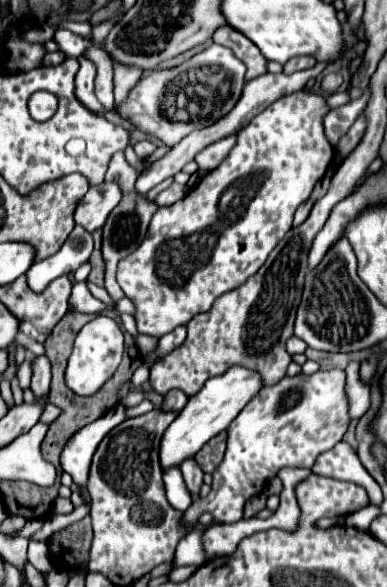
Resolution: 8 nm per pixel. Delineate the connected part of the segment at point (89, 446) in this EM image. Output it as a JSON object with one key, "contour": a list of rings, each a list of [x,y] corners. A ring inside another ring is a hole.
{"contour":[[[118,404],[107,414],[101,416],[97,422],[91,422],[89,426],[83,426],[77,434],[73,434],[61,452],[61,467],[64,472],[71,474],[71,478],[77,486],[81,486],[79,492],[85,498],[87,506],[91,506],[91,498],[87,492],[91,456],[93,456],[97,444],[101,442],[101,438],[123,420],[125,420],[125,407]]]}

